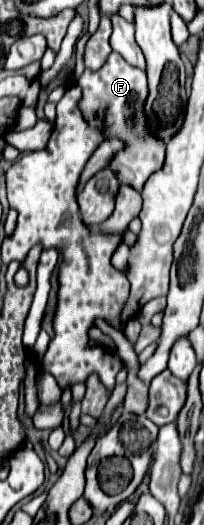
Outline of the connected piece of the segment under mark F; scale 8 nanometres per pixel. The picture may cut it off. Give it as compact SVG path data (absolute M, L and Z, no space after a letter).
M110 53L108 61L102 65L100 71L84 71L80 77L82 99L80 99L80 111L84 113L84 119L88 125L98 125L104 133L104 139L120 139L122 149L114 155L108 169L114 171L116 179L120 183L132 185L136 191L144 187L144 181L164 165L164 151L166 143L152 135L148 131L148 125L144 121L144 103L148 97L148 81L146 73L140 73L140 69L132 69L118 53Z

